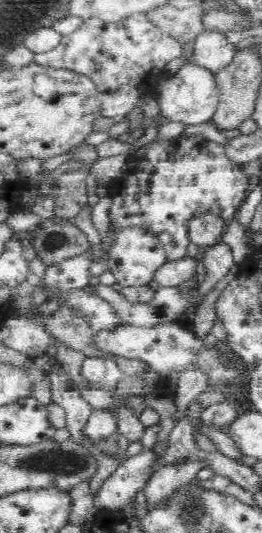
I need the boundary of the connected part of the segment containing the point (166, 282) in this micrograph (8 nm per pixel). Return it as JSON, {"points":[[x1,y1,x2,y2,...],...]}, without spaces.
{"points":[[184,258,179,261,166,262,154,272,154,285,158,288,183,287,197,275,199,264,197,258]]}

